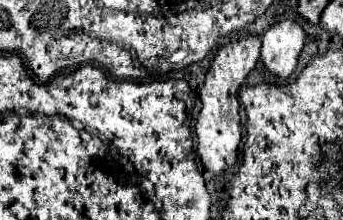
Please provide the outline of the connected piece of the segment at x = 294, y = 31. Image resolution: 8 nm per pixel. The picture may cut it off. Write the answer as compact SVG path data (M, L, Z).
M282 20L262 36L262 62L278 78L288 78L298 66L304 30L294 20Z

